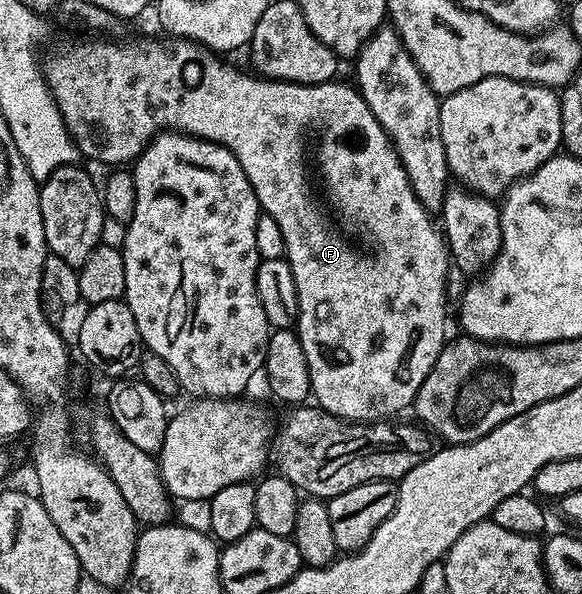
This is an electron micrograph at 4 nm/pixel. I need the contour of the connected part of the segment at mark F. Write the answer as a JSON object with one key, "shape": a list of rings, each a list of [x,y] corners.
{"shape":[[[81,38],[78,44],[69,44],[62,52],[57,52],[48,61],[44,61],[43,69],[45,80],[49,84],[50,91],[53,92],[54,98],[57,100],[58,108],[62,114],[62,120],[66,124],[66,128],[78,151],[82,157],[90,156],[93,160],[98,160],[101,164],[113,164],[109,166],[125,166],[137,159],[141,152],[149,145],[149,141],[159,132],[167,132],[176,130],[183,132],[187,136],[195,136],[202,140],[212,140],[214,144],[222,144],[224,148],[231,154],[235,154],[235,158],[239,162],[239,166],[243,166],[243,174],[247,174],[247,182],[251,182],[251,186],[255,190],[255,198],[257,199],[260,211],[264,215],[275,218],[279,230],[283,230],[283,242],[285,243],[285,255],[283,259],[291,266],[291,274],[295,278],[295,288],[297,290],[297,319],[295,321],[295,331],[299,342],[303,342],[303,354],[307,354],[307,370],[311,374],[311,386],[313,387],[311,396],[315,401],[316,407],[322,408],[324,412],[329,412],[333,416],[337,416],[341,420],[350,422],[377,422],[382,418],[393,418],[396,412],[401,412],[412,405],[415,394],[419,390],[419,386],[423,386],[423,378],[427,378],[427,374],[431,374],[431,366],[435,366],[435,358],[439,358],[439,354],[444,350],[447,343],[447,335],[445,336],[445,283],[449,280],[449,268],[451,272],[451,257],[449,254],[449,246],[445,243],[442,229],[439,227],[438,221],[431,217],[430,209],[423,206],[423,202],[419,202],[419,198],[415,194],[415,190],[409,181],[407,170],[403,170],[401,159],[397,156],[397,151],[393,149],[392,142],[389,141],[389,135],[386,134],[385,128],[379,124],[379,118],[375,118],[375,114],[371,114],[371,106],[367,106],[367,102],[361,97],[361,93],[357,91],[352,83],[337,84],[338,82],[330,82],[327,84],[294,84],[291,80],[270,80],[262,78],[260,75],[252,74],[248,76],[245,72],[240,72],[237,68],[228,68],[224,64],[222,57],[214,51],[210,51],[204,46],[191,39],[165,38],[160,44],[157,40],[125,40],[122,44],[104,44],[101,38]]]}

